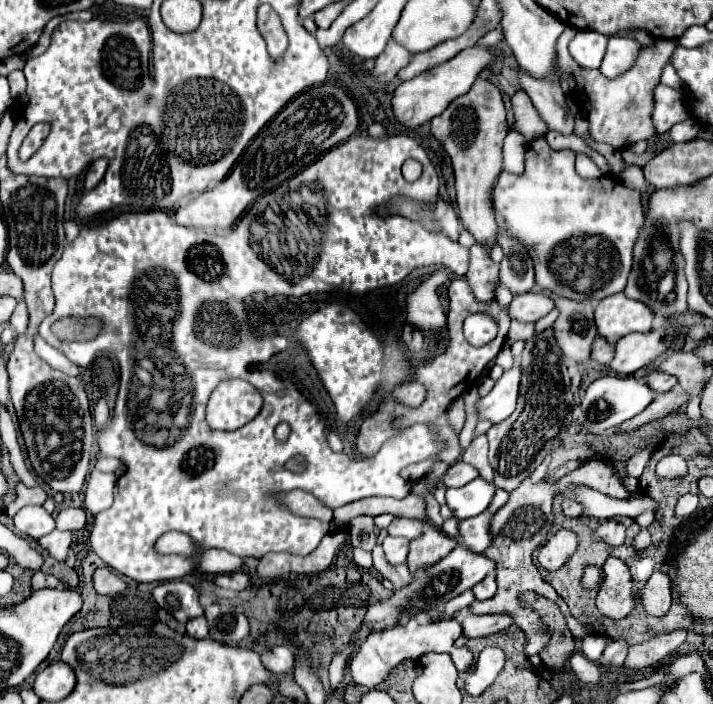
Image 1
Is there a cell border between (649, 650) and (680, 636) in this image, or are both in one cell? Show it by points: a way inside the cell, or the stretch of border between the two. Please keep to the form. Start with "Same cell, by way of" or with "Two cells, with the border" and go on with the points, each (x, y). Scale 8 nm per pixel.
Same cell, by way of (664, 646)

